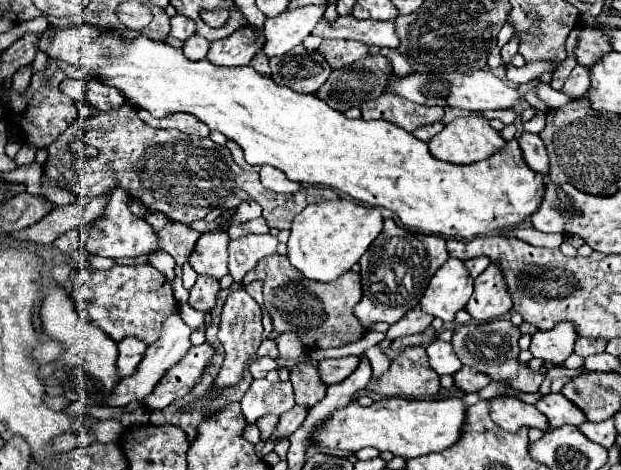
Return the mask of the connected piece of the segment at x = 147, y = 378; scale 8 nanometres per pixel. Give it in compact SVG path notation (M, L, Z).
M179 314L169 316L169 318L165 320L165 324L163 324L161 338L159 338L155 344L151 344L151 346L147 348L145 358L143 358L141 364L137 366L135 374L133 374L133 376L127 376L125 380L119 382L119 386L117 386L119 404L125 406L125 404L129 404L129 402L143 400L145 396L149 396L149 392L153 392L153 388L159 384L161 376L165 376L165 372L185 356L185 352L189 352L189 348L191 348L189 336L191 336L191 328L181 320L181 316L179 316Z

